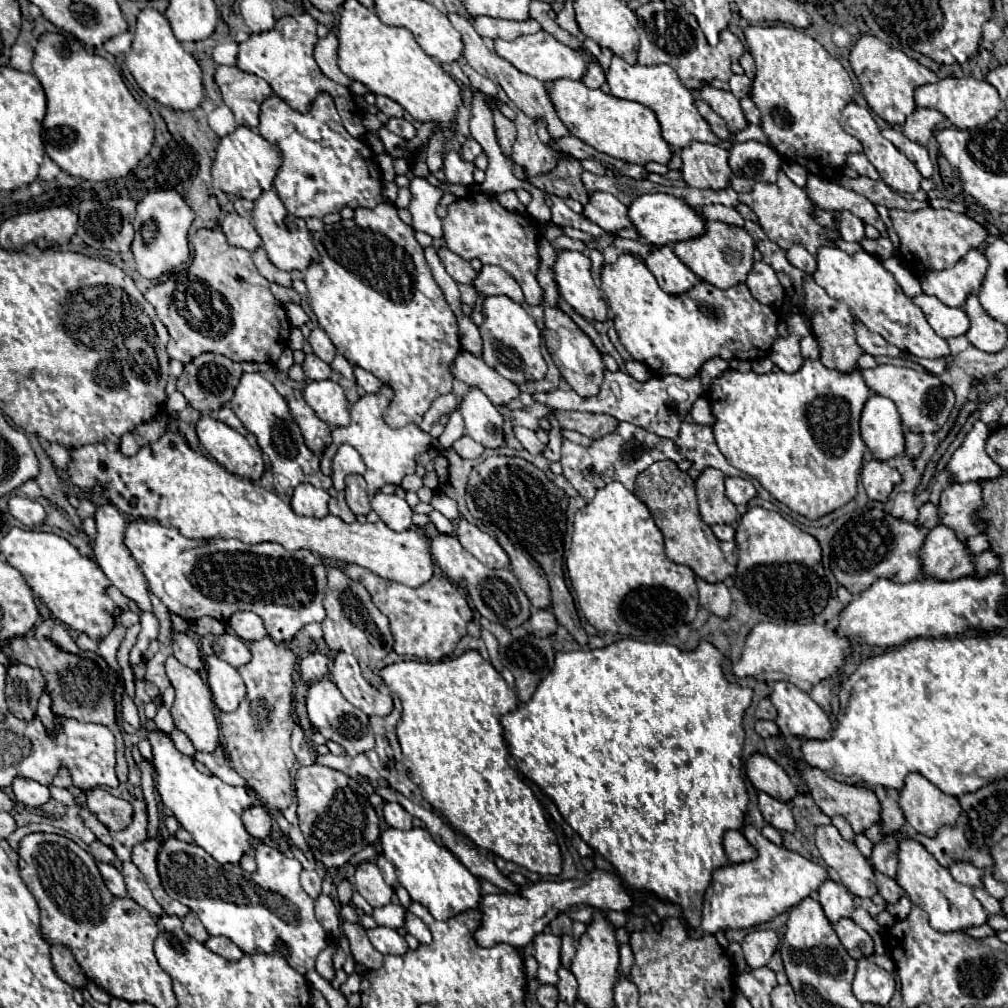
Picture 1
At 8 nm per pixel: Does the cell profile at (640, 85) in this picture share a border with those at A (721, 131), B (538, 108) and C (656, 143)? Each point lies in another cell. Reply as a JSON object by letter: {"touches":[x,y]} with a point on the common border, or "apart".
{"A":{"touches":[706,120]},"B":"apart","C":{"touches":[652,112]}}

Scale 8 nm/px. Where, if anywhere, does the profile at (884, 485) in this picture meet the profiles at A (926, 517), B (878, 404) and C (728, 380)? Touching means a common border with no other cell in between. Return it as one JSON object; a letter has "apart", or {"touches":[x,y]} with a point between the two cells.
{"A":"apart","B":{"touches":[878,459]},"C":{"touches":[861,466]}}

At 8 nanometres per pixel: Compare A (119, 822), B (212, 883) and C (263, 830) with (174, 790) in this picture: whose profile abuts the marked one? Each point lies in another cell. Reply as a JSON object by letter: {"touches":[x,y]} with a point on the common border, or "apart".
{"A":"apart","B":{"touches":[212,856]},"C":{"touches":[243,824]}}

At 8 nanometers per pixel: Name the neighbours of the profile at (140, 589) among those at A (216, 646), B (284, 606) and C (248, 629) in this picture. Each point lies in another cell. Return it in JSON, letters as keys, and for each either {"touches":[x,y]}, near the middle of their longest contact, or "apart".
{"A":"apart","B":{"touches":[134,558]},"C":"apart"}

